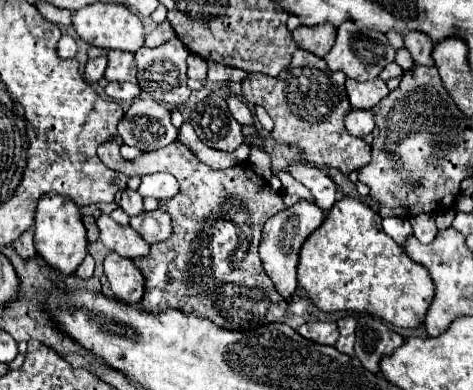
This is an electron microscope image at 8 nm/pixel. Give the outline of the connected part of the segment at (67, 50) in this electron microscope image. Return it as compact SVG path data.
M63 35L56 44L56 54L64 60L76 56L76 41L69 35Z

